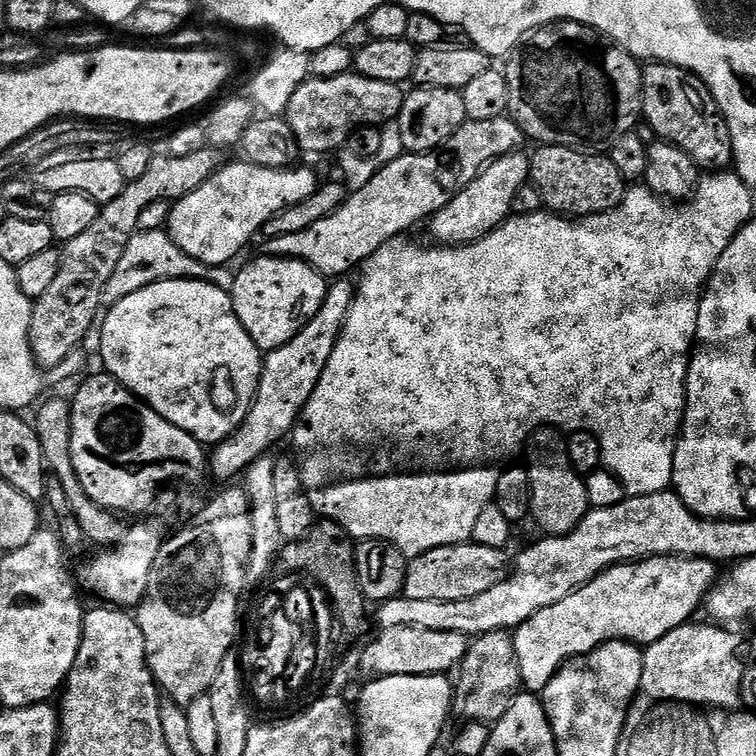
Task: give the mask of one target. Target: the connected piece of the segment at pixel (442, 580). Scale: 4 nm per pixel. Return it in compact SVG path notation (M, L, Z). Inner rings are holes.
M455 544L454 546L438 546L434 550L426 550L426 554L409 559L406 582L402 593L406 598L414 598L414 602L462 602L462 598L478 598L478 594L486 594L486 590L498 586L510 574L510 556L502 548L491 548L481 544Z

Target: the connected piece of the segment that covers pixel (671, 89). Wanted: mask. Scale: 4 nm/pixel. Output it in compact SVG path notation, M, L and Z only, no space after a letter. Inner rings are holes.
M649 63L644 68L642 116L661 141L677 144L701 165L709 164L709 169L724 170L733 163L734 151L728 121L722 118L720 107L701 76L694 76L676 64Z

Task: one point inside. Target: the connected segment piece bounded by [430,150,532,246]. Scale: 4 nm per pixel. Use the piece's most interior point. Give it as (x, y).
(489, 200)

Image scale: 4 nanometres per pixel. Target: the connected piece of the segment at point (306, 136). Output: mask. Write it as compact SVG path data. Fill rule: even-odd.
M357 72L338 78L310 78L294 93L286 113L288 125L294 130L301 149L328 152L339 144L347 145L353 131L363 126L382 126L395 121L406 98L405 89L396 83L368 79Z

